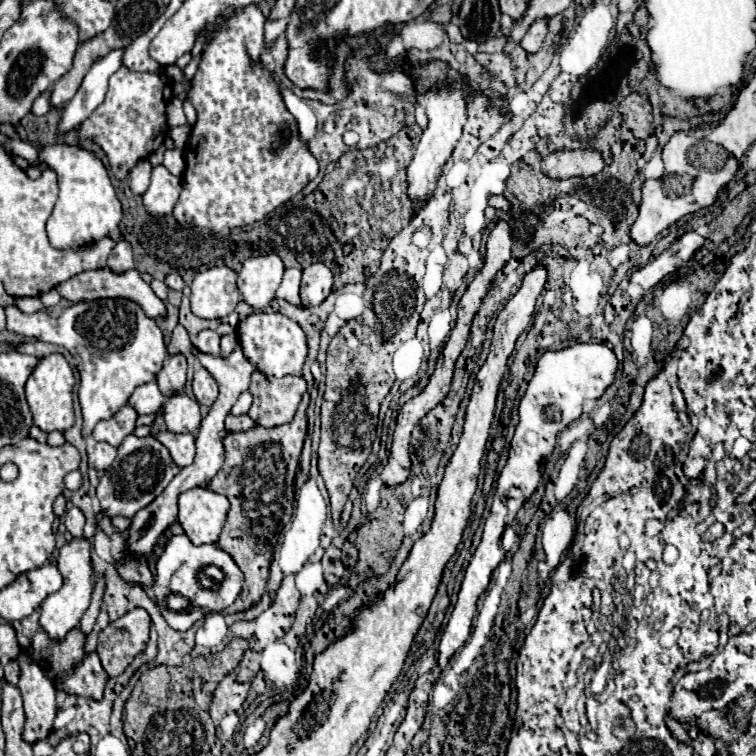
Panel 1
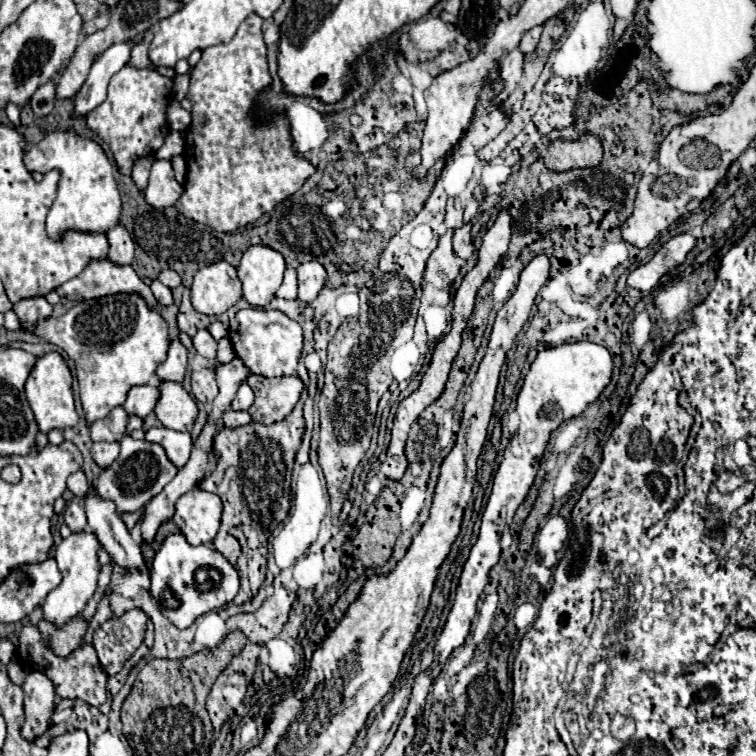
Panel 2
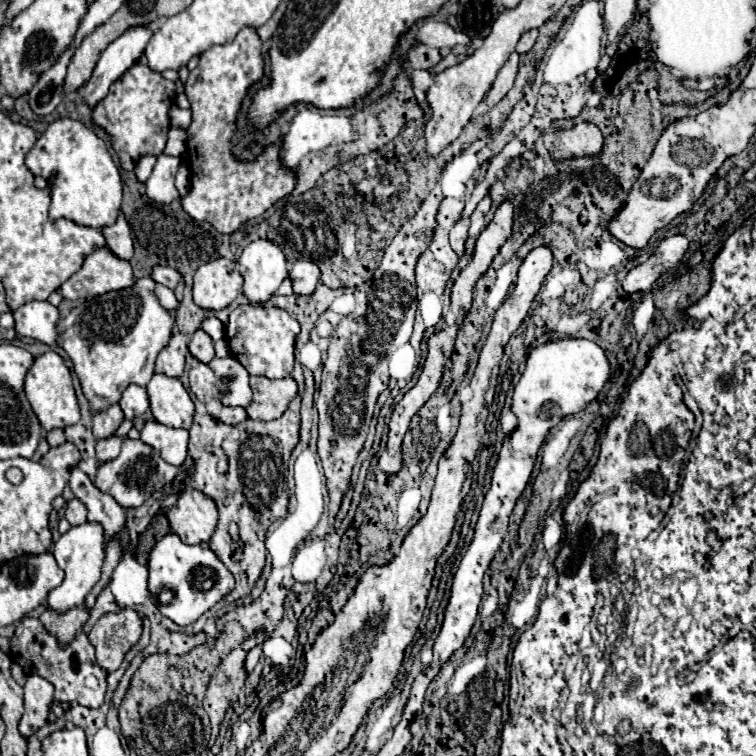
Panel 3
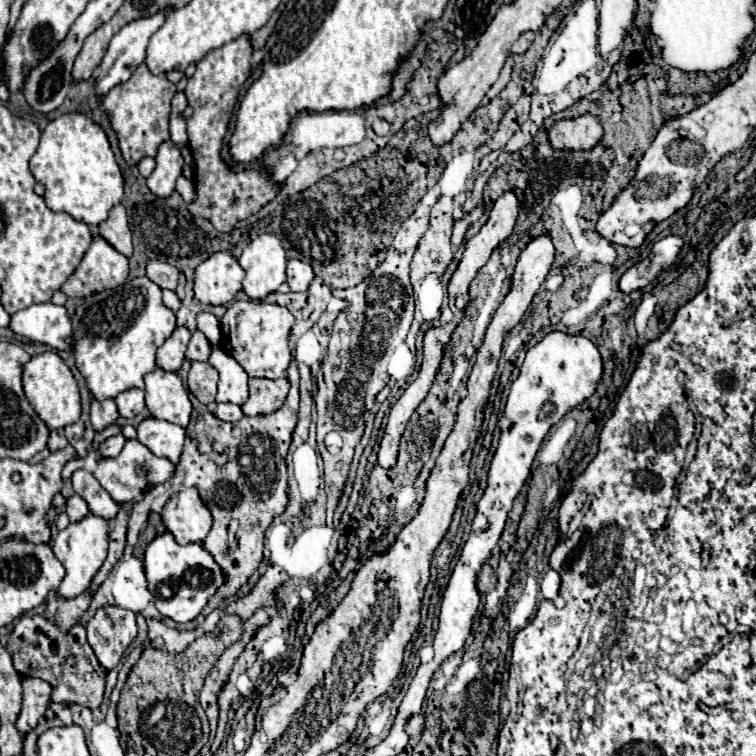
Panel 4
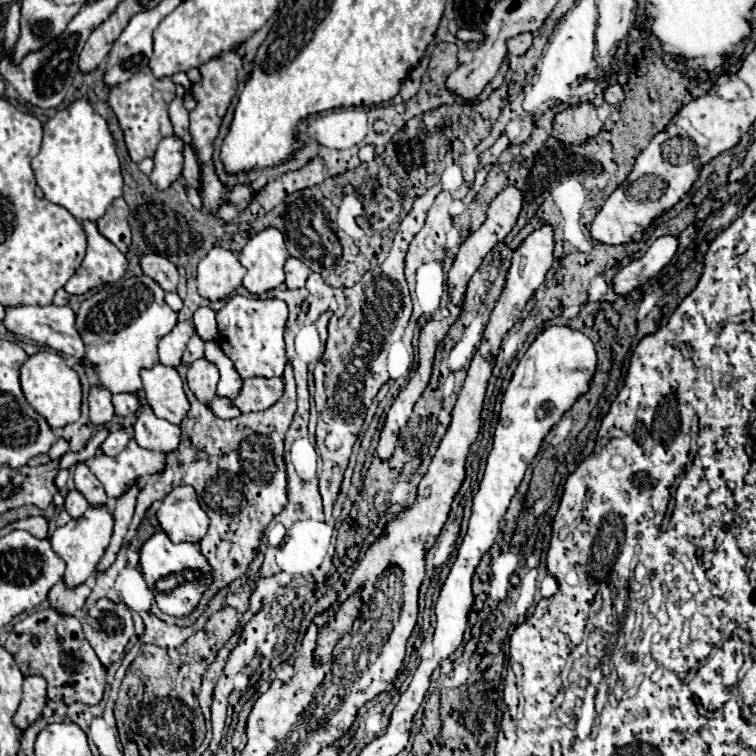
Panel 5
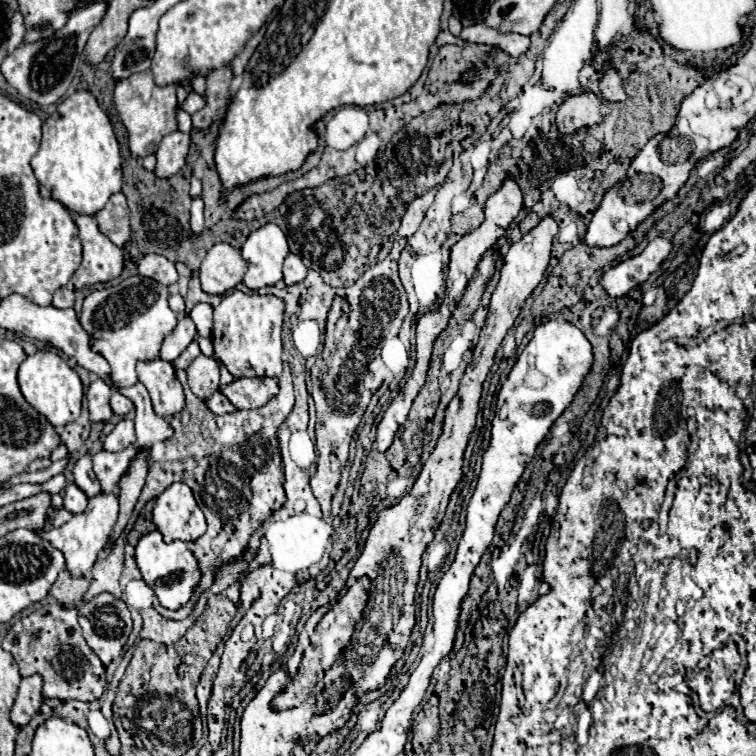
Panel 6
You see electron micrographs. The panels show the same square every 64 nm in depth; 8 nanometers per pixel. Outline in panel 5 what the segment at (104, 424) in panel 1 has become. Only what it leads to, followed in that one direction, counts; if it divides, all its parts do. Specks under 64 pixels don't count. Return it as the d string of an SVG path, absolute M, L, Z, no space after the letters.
M96 384L90 388L88 402L90 402L90 422L94 426L98 424L108 424L114 418L114 408L110 402L110 392L108 388L96 388Z

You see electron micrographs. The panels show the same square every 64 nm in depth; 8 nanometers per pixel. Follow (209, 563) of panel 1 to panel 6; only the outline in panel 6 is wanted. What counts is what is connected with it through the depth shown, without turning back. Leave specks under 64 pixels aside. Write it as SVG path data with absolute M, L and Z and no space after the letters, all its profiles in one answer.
M158 530L148 532L138 540L136 552L134 552L134 562L136 562L144 582L156 590L160 604L170 610L184 606L192 596L192 588L200 580L200 570L196 566L196 558L190 552L190 548L186 546L186 542L174 540L170 544L166 544Z

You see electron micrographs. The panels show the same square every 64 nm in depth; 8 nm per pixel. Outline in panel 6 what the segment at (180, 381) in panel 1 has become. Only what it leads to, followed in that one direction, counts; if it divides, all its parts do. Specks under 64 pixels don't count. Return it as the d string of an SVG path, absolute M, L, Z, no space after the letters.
M184 316L178 326L174 328L174 332L170 336L166 336L166 340L162 342L162 350L160 350L160 358L172 362L174 358L180 356L180 352L194 340L196 336L196 326L192 322L190 316Z

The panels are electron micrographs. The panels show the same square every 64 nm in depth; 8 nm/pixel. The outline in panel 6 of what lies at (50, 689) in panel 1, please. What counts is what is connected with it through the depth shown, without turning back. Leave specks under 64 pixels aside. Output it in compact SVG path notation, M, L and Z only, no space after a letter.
M38 674L22 678L16 702L10 712L10 720L16 726L24 726L30 722L30 718L38 712L42 704L42 678Z

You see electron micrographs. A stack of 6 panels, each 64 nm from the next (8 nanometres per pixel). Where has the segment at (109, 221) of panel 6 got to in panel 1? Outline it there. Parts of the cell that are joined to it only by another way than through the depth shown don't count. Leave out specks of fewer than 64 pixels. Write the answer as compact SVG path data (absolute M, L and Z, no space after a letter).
M122 234L116 238L116 246L108 258L108 268L114 272L126 272L126 270L134 268L132 246L128 244L128 240L124 240Z

